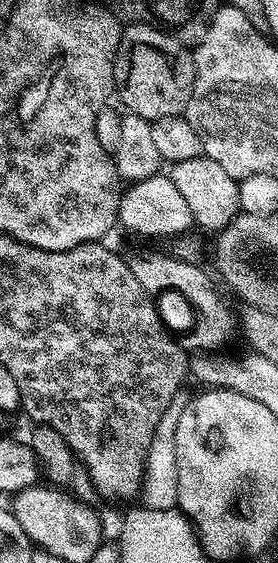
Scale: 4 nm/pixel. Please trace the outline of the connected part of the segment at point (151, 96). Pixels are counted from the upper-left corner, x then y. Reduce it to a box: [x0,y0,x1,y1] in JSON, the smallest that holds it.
[114,24,194,120]

